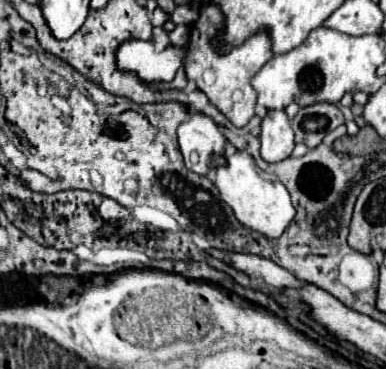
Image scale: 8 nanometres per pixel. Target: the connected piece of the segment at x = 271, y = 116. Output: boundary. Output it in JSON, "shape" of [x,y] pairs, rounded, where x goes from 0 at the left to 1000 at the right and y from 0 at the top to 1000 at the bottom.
{"shape":[[[694,298],[679,325],[674,423],[689,439],[725,439],[756,417],[762,358],[736,298]]]}

